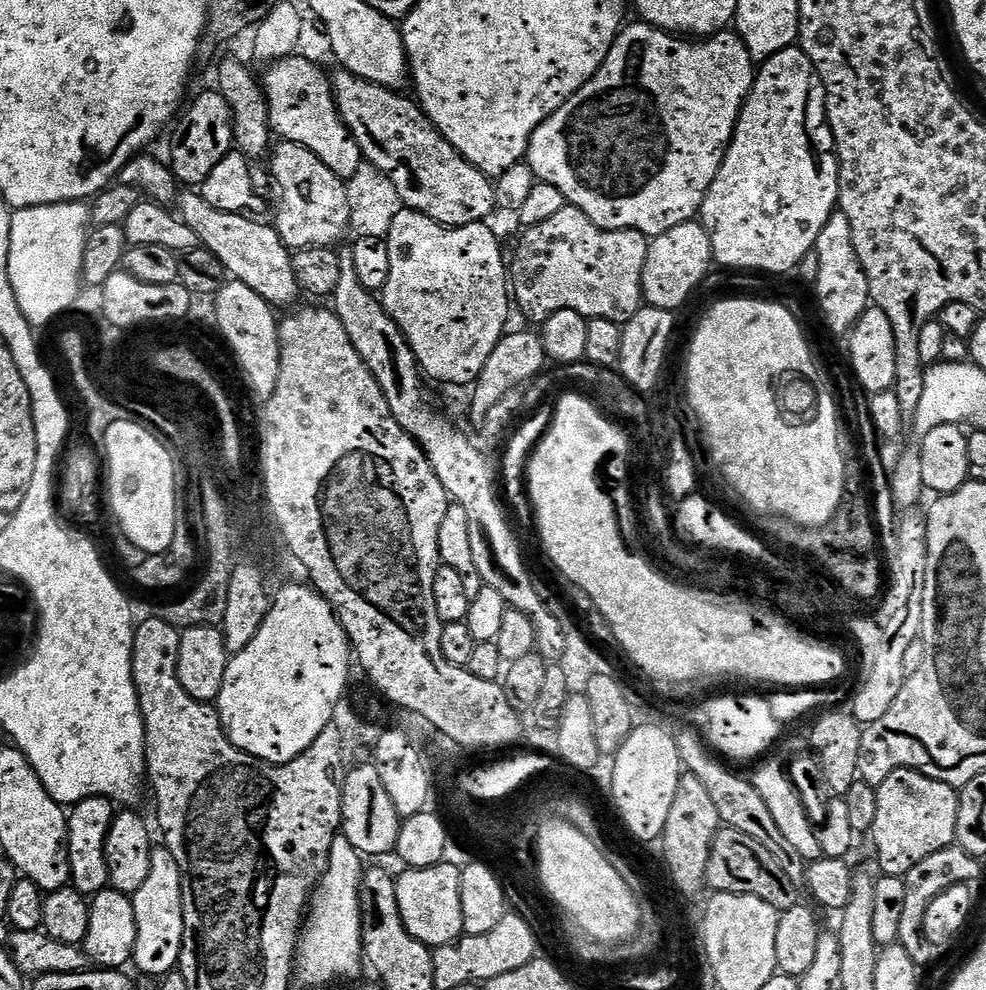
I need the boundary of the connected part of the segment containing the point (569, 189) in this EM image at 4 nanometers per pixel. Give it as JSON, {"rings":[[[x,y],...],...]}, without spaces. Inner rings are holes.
{"rings":[[[635,23],[621,27],[620,33],[616,35],[616,41],[610,46],[610,54],[606,54],[599,70],[562,107],[554,110],[550,118],[543,120],[538,130],[534,130],[528,143],[526,163],[532,167],[532,173],[537,181],[550,182],[550,186],[558,186],[558,190],[562,190],[565,201],[582,210],[582,214],[586,214],[590,222],[613,232],[625,230],[640,232],[643,236],[651,238],[666,234],[666,230],[674,230],[674,226],[682,226],[699,217],[706,194],[722,166],[725,154],[728,153],[728,144],[732,141],[740,111],[744,108],[746,98],[750,94],[757,69],[754,67],[752,55],[748,53],[735,31],[725,30],[717,32],[714,36],[695,40],[681,38],[679,35],[665,32],[662,28],[655,28],[652,24]]]}

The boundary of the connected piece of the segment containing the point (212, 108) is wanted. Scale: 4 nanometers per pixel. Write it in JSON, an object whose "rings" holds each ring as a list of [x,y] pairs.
{"rings":[[[216,90],[202,93],[190,104],[175,121],[177,124],[172,132],[172,149],[169,150],[167,159],[170,161],[172,173],[181,185],[199,186],[206,182],[206,178],[210,178],[214,166],[218,166],[218,162],[222,162],[222,158],[226,158],[226,154],[233,151],[232,111],[226,98],[222,98]]]}

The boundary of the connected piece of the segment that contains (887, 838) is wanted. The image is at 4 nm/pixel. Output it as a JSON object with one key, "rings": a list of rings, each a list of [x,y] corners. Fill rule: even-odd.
{"rings":[[[899,768],[878,785],[876,793],[878,815],[874,817],[870,839],[876,847],[876,860],[883,875],[905,877],[918,862],[956,844],[960,801],[957,789],[946,782],[926,778],[921,772]]]}

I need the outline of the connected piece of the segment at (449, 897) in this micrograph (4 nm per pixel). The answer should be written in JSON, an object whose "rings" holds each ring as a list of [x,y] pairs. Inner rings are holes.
{"rings":[[[441,862],[429,868],[408,868],[396,876],[398,910],[402,910],[402,922],[406,922],[406,930],[410,930],[410,934],[414,934],[418,942],[433,950],[464,935],[460,893],[461,869],[448,863]]]}

